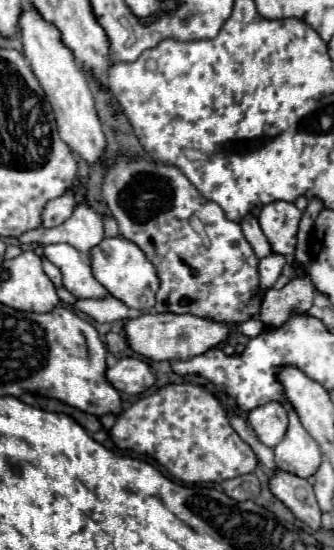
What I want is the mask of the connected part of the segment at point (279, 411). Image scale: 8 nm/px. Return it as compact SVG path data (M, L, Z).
M270 402L250 412L248 424L262 444L274 448L284 438L288 426L288 412L280 402Z

